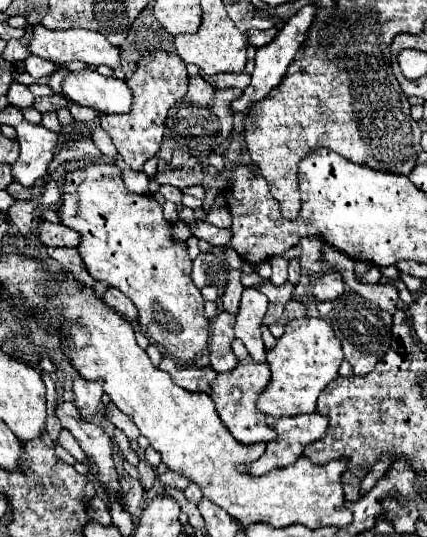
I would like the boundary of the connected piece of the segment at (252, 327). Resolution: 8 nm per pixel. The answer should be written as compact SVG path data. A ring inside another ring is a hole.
M247 287L241 297L241 307L235 323L235 337L241 339L249 355L257 363L265 363L265 347L261 339L261 321L267 313L267 297L253 287Z

